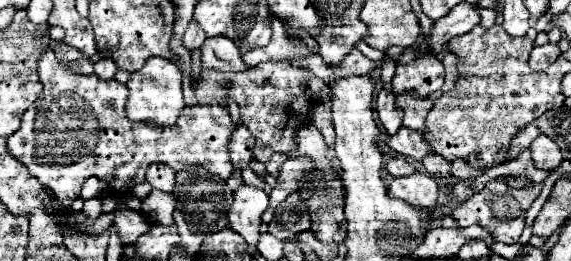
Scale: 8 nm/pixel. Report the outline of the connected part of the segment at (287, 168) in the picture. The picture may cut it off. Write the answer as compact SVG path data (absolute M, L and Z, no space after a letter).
M297 156L297 158L287 158L277 174L277 184L269 194L269 208L263 212L263 222L271 222L275 208L291 194L297 190L299 180L303 178L305 172L309 172L315 166L315 162L307 156Z

